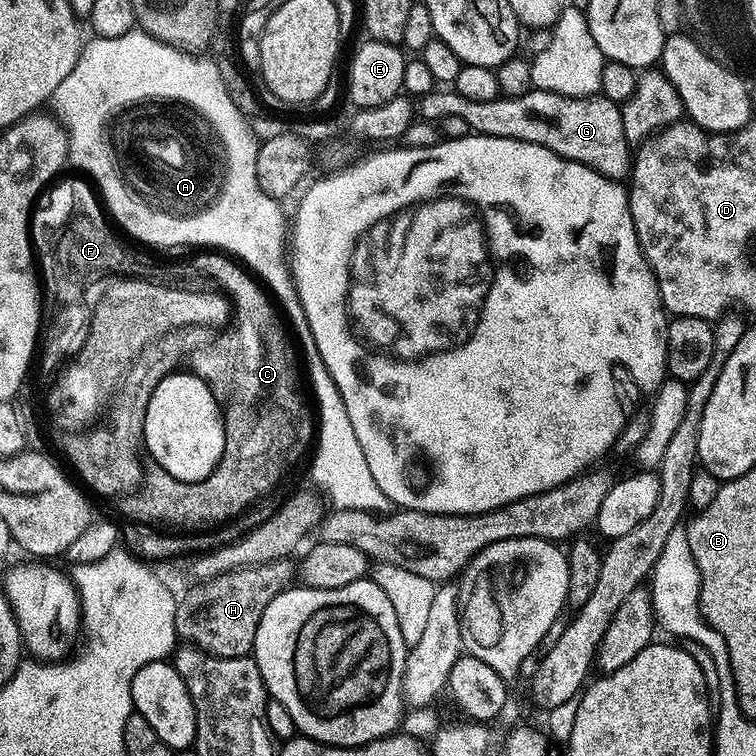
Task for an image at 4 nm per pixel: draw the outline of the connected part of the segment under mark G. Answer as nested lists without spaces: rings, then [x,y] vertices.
[[[433,90],[430,94],[419,97],[419,115],[429,122],[439,122],[451,116],[457,116],[465,120],[466,126],[473,133],[477,132],[480,135],[477,137],[480,138],[491,138],[496,142],[502,140],[530,142],[534,146],[542,146],[562,158],[584,164],[596,172],[601,172],[609,180],[617,182],[623,181],[631,173],[634,152],[626,138],[626,130],[622,130],[620,104],[617,101],[607,100],[604,94],[563,96],[553,92],[533,90],[521,96],[499,95],[490,102],[470,102],[470,98],[462,98],[462,94],[458,94],[454,90],[448,90],[448,92],[440,91]]]

